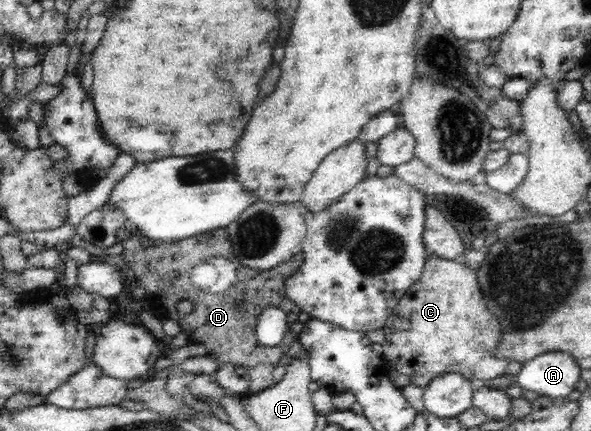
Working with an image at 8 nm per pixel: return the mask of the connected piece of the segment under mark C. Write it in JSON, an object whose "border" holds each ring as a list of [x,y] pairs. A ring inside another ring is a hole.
{"border":[[[436,255],[428,256],[421,277],[398,301],[393,316],[382,330],[385,333],[385,342],[382,344],[384,358],[411,366],[415,374],[424,375],[430,381],[437,376],[457,372],[470,382],[485,382],[494,379],[494,376],[501,376],[508,367],[508,361],[493,357],[502,333],[500,322],[487,309],[487,301],[479,289],[477,270],[469,268],[462,260],[449,261]]]}

